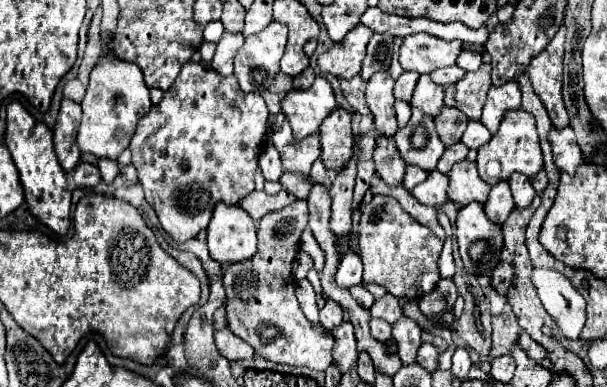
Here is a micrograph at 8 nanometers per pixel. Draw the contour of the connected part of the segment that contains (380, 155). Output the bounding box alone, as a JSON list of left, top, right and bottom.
[374,137,406,185]

